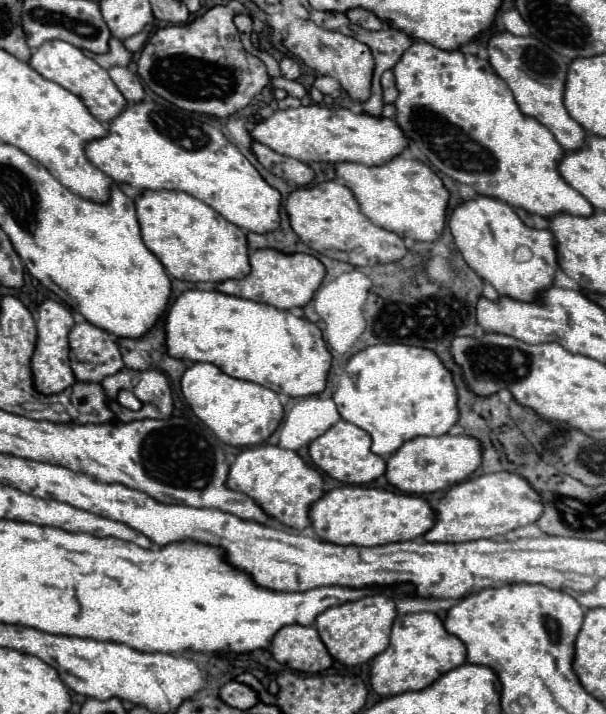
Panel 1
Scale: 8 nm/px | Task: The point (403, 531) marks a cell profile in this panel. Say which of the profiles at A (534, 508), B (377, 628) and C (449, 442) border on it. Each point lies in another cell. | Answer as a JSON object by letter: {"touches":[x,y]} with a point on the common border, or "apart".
{"A":{"touches":[432,526]},"B":"apart","C":{"touches":[411,493]}}

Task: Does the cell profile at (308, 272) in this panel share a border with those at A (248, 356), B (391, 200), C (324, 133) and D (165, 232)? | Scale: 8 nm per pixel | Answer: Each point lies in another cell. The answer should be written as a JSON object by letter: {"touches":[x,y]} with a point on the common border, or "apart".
{"A":{"touches":[255,301]},"B":"apart","C":"apart","D":{"touches":[244,276]}}

